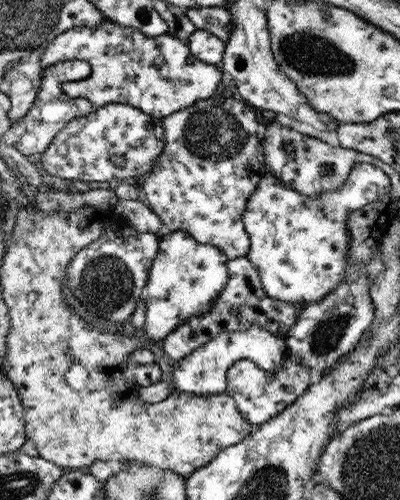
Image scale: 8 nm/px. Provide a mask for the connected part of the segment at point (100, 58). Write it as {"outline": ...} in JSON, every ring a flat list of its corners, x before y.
{"outline":[[107,17,95,27,75,27,57,35,41,60,42,73,65,60,89,62,91,74,87,78,62,84,67,96,87,98,95,108,109,103,129,104,161,119,213,97,221,82,221,72,213,64,195,58,187,42,169,33,150,37,141,29,119,25]]}

